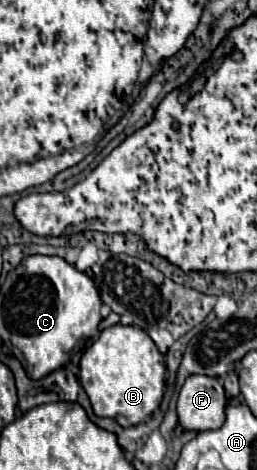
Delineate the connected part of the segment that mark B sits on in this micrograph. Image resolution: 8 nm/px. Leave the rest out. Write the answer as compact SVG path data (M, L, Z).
M112 325L86 348L80 359L80 385L98 417L116 419L122 427L142 423L160 405L166 365L150 335L136 325Z

